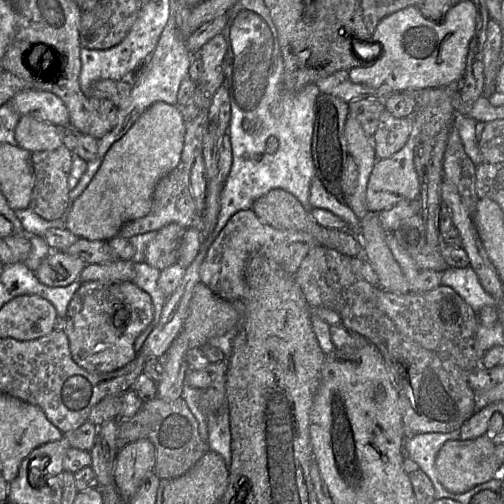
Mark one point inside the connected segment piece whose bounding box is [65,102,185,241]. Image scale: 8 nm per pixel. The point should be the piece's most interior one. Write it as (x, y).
(122, 190)

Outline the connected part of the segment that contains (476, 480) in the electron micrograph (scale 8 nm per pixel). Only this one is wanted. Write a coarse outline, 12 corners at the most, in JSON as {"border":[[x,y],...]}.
{"border":[[491,436],[445,442],[440,483],[463,494],[502,467]]}

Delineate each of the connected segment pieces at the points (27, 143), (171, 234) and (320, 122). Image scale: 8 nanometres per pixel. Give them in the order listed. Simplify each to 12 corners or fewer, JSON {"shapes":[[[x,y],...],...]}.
{"shapes":[[[31,116],[15,128],[19,147],[34,153],[63,146],[59,128]],[[170,223],[145,241],[143,261],[160,271],[177,263],[186,229]],[[320,92],[313,105],[316,177],[348,204],[358,165],[345,135],[350,108]]]}

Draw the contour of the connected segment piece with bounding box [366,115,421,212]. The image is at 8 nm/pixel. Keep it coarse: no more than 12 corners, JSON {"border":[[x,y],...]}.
{"border":[[415,122],[406,144],[378,159],[369,177],[366,206],[381,212],[420,197],[414,151]]}

